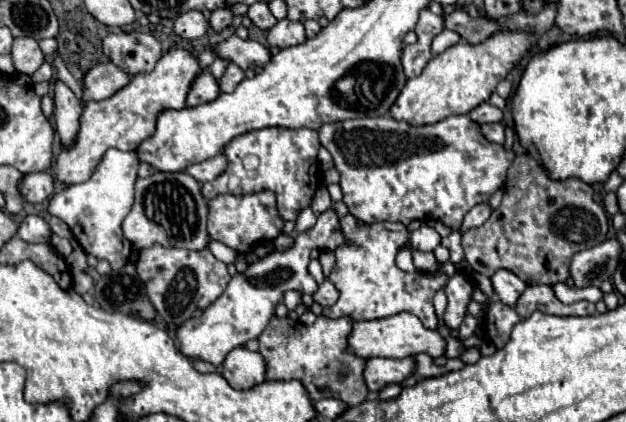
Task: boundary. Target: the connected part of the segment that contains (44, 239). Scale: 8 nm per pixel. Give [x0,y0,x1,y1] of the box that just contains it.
[16,215,52,243]

